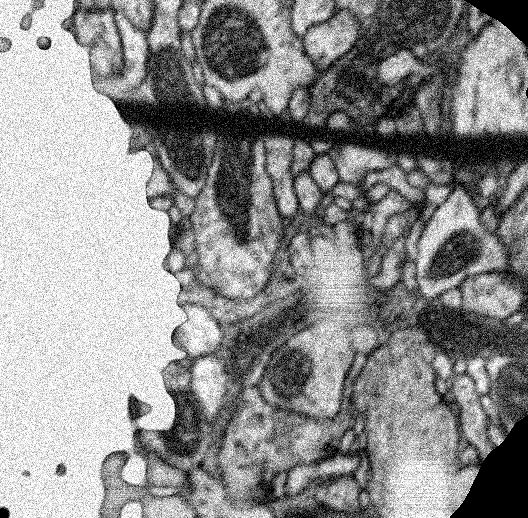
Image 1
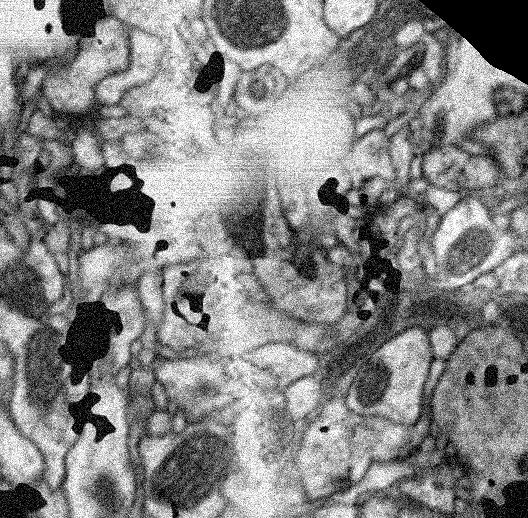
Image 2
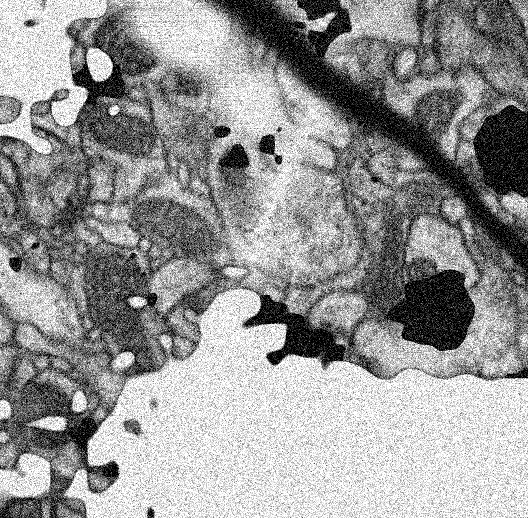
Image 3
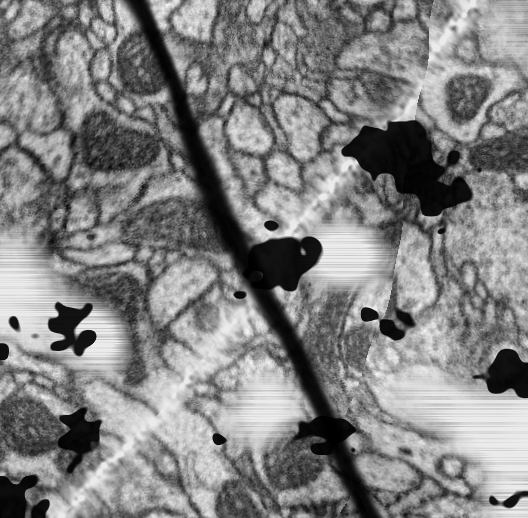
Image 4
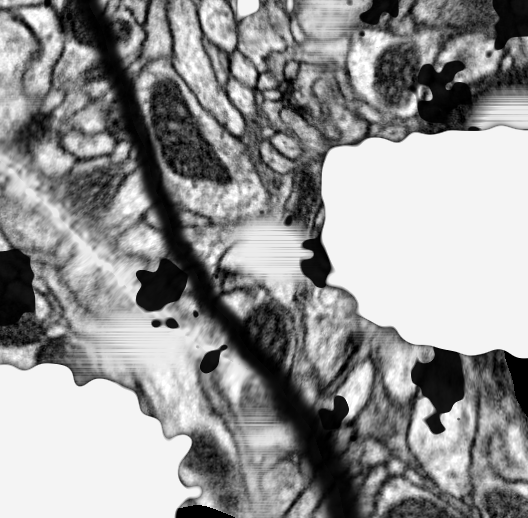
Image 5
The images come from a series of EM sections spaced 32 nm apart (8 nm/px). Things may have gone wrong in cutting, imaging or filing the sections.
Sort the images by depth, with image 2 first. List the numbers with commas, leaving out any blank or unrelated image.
2, 5, 1, 4, 3

